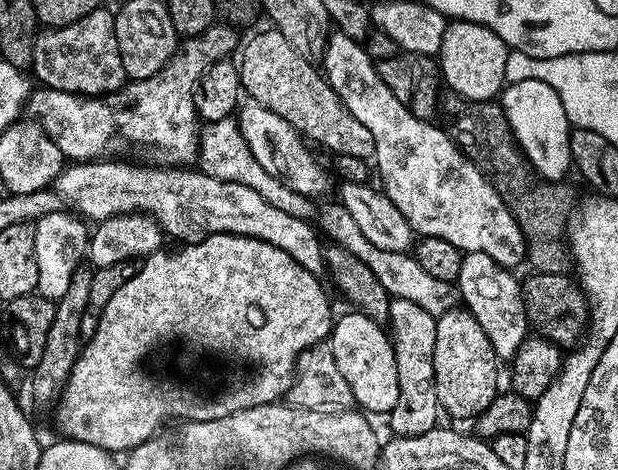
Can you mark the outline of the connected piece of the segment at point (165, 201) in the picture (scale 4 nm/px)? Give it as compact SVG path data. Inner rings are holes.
M109 160L66 164L51 186L62 202L86 222L106 221L124 213L147 213L177 243L202 241L210 233L254 237L279 247L279 251L287 251L287 255L291 255L295 263L307 267L307 271L318 275L326 272L318 230L309 221L287 215L287 211L279 211L279 207L271 207L259 191L251 191L251 187L243 183L215 179L200 171L191 173L193 171L187 167L156 169L153 165L127 165Z

